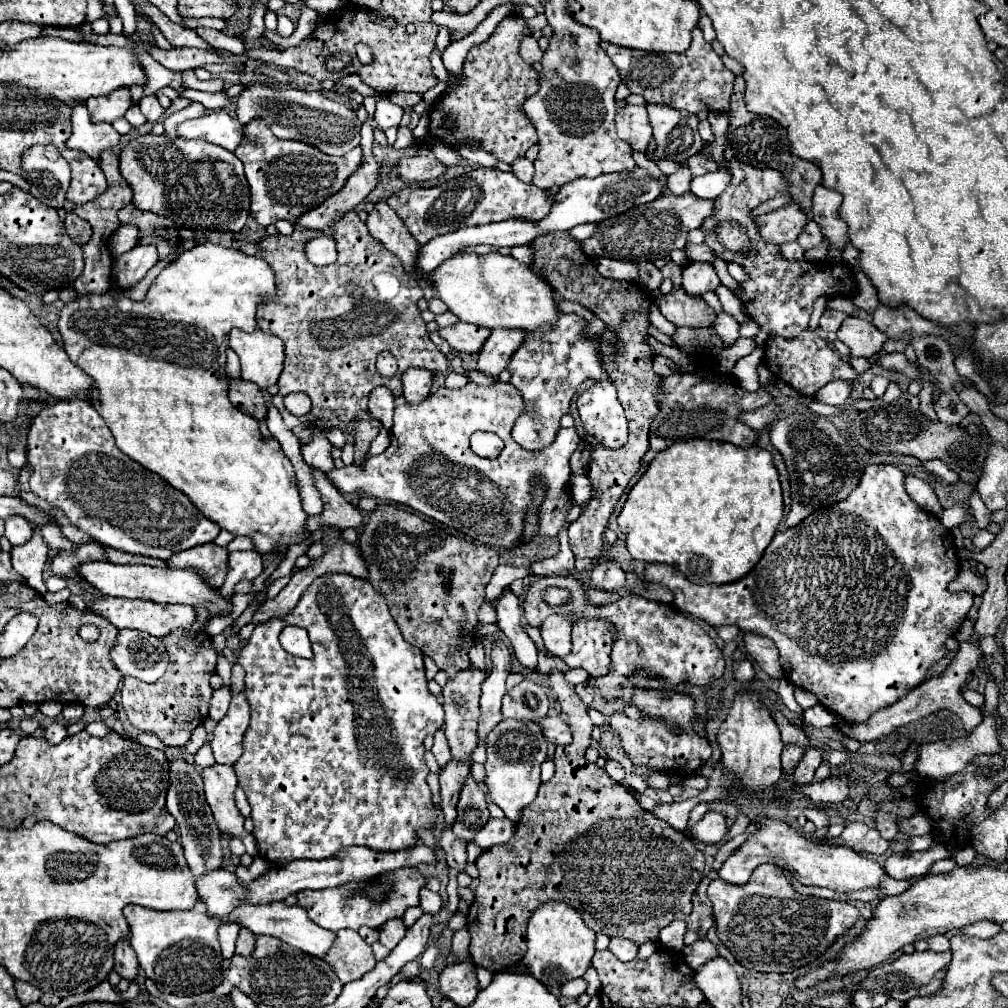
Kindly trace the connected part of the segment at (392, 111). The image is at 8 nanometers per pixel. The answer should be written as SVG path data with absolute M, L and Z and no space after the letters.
M384 98L384 100L378 100L376 102L374 120L378 122L378 126L382 130L392 128L392 126L398 126L400 120L402 120L402 114L404 114L404 110L400 106L396 106L390 98Z

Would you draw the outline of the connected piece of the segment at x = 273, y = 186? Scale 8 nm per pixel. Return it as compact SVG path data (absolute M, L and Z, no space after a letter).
M260 120L248 124L246 130L248 134L256 134L256 138L260 138L260 146L256 148L244 142L244 146L240 146L234 154L244 162L246 180L250 186L250 214L260 226L268 226L278 220L296 222L302 214L314 210L316 204L336 194L362 162L360 146L338 158L320 154L320 150L302 142L280 140Z

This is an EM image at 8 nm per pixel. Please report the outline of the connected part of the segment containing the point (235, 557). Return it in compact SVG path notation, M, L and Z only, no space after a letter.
M254 550L248 552L230 552L228 554L228 572L226 584L220 588L222 596L228 600L234 594L234 584L240 580L254 580L262 574L262 558Z

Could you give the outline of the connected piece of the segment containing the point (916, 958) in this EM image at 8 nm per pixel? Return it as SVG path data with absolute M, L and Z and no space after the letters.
M926 950L926 952L902 954L898 960L890 962L890 964L882 964L882 966L872 968L868 972L868 978L860 984L860 988L884 992L890 998L896 998L896 1000L902 1000L902 1002L908 1002L914 996L928 996L928 994L932 996L932 994L938 994L942 990L944 974L948 970L950 960L952 960L952 952L950 950L948 952Z

